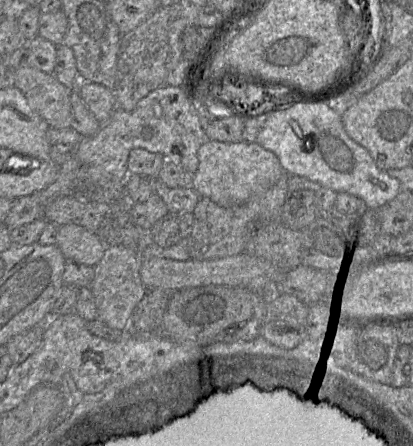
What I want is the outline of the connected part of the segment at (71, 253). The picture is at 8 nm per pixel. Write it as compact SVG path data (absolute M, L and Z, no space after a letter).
M73 223L58 226L56 245L65 258L89 266L100 261L106 248L96 234Z

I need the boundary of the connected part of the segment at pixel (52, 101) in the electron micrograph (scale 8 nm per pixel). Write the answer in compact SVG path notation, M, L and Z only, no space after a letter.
M29 65L9 71L12 71L13 86L21 90L29 106L50 128L71 126L72 90L60 83L53 73L45 73Z

